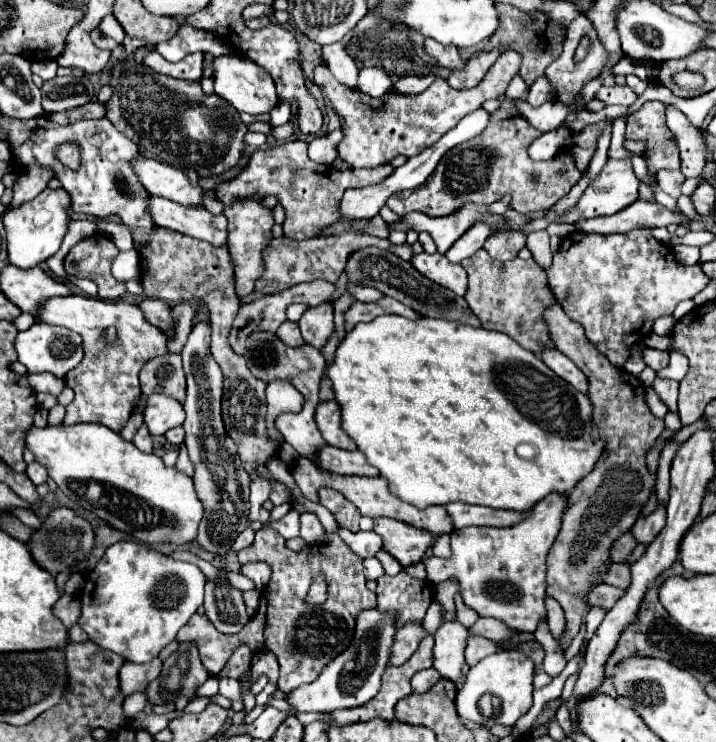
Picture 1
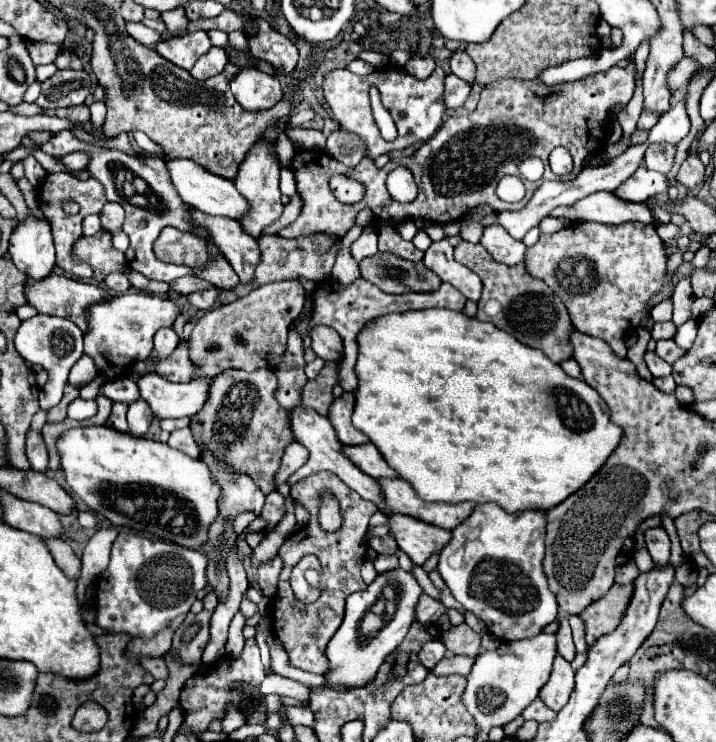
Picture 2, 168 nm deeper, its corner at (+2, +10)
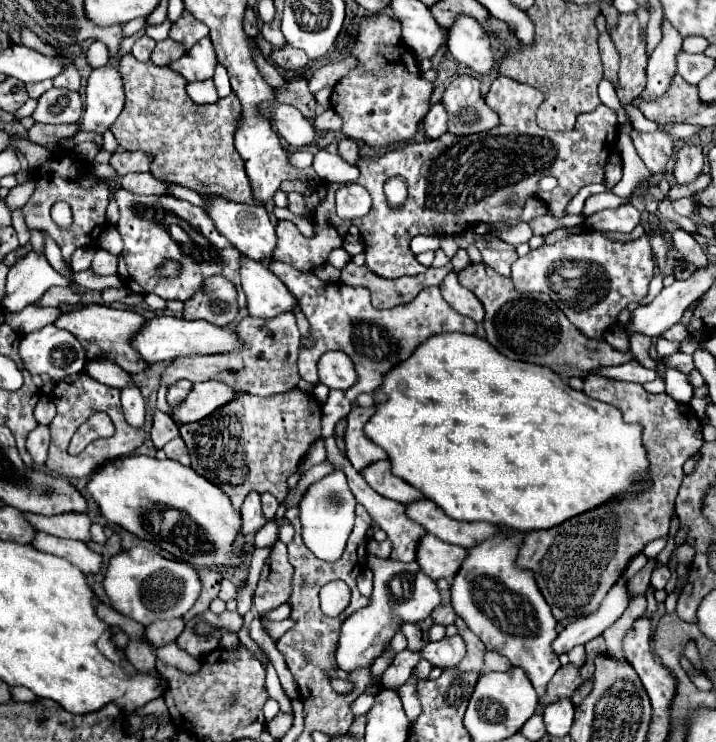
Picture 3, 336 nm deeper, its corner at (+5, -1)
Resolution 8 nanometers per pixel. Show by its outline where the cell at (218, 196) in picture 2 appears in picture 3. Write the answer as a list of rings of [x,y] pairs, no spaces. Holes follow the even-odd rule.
[[[206,197],[210,201],[208,215],[216,223],[218,231],[234,245],[238,251],[254,261],[272,261],[274,259],[274,249],[276,249],[276,231],[268,219],[268,213],[264,207],[254,207],[254,205],[238,205],[232,201],[226,201],[222,197]]]

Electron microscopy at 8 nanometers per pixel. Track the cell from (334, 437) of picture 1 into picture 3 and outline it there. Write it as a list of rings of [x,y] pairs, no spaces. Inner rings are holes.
[[[376,405],[356,407],[348,413],[348,427],[346,427],[346,437],[344,437],[346,457],[356,471],[366,469],[370,463],[388,459],[388,453],[364,435],[364,425],[370,421],[374,413],[376,413]]]

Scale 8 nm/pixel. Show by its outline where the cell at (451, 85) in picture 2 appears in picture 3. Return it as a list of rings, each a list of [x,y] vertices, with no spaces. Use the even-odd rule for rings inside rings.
[[[436,103],[428,115],[424,117],[424,137],[426,141],[432,141],[432,139],[438,139],[440,135],[446,133],[446,121],[448,121],[448,115],[442,107],[442,103]]]

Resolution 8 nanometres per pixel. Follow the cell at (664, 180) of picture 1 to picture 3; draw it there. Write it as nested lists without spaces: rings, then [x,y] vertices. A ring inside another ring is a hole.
[[[636,129],[630,131],[632,143],[640,155],[640,159],[646,163],[646,167],[652,171],[652,175],[662,175],[666,169],[666,161],[672,155],[672,139],[662,129],[656,129],[652,133],[640,133]]]

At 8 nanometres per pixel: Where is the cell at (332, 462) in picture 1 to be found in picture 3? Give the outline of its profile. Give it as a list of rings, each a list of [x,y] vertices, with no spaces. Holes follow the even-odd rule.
[[[378,461],[378,463],[368,465],[368,469],[362,471],[362,477],[366,479],[366,483],[372,489],[376,489],[376,493],[380,493],[380,495],[384,495],[388,499],[400,501],[402,505],[426,499],[420,491],[412,489],[406,481],[392,475],[390,461]]]

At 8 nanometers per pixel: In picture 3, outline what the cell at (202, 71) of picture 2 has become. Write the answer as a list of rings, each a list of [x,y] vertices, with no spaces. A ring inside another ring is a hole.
[[[212,79],[208,81],[198,81],[198,83],[188,83],[188,95],[196,101],[196,103],[214,103],[218,99],[216,95],[216,85]]]

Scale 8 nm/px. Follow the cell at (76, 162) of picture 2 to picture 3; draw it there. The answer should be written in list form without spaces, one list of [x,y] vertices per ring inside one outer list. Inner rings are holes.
[[[116,151],[112,155],[110,165],[120,173],[120,175],[128,175],[128,173],[146,173],[150,171],[150,155],[142,153],[142,151]]]

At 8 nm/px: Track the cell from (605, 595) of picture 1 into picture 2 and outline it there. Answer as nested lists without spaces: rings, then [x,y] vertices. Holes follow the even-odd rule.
[[[613,584],[603,598],[599,598],[595,604],[591,604],[587,610],[581,612],[581,618],[585,620],[585,634],[589,646],[599,636],[615,628],[619,616],[623,616],[623,608],[627,608],[629,598],[631,598],[631,584],[627,586]]]

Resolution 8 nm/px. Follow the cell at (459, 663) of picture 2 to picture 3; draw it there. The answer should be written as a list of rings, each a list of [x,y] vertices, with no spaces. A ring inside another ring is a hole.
[[[462,619],[456,621],[456,627],[468,649],[466,657],[458,663],[458,669],[460,671],[482,671],[484,669],[484,653],[486,653],[484,643],[468,629],[468,625]]]

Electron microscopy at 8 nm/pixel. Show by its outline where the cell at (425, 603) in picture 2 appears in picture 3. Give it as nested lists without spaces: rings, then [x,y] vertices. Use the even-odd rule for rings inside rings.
[[[450,603],[436,607],[436,611],[432,611],[432,617],[440,625],[452,625],[458,619],[458,615],[456,615],[456,611],[454,611],[454,607]]]

